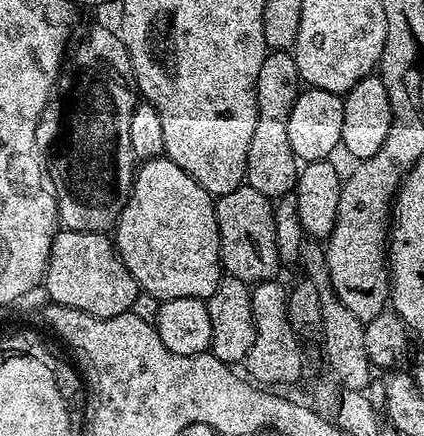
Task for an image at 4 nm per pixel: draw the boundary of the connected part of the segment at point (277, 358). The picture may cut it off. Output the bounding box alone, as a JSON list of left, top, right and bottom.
[243,280,305,388]

